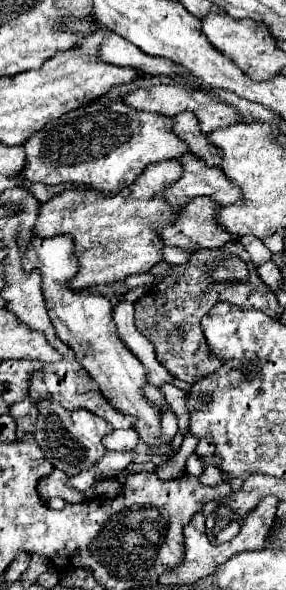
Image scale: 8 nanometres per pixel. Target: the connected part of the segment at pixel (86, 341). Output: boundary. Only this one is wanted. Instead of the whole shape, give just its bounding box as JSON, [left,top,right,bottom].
[21,234,175,458]

